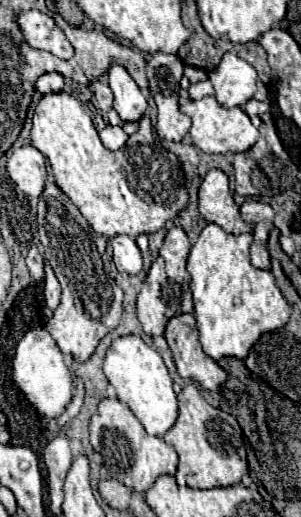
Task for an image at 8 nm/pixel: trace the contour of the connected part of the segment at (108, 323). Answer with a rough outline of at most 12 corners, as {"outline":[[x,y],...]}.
{"outline":[[56,183],[38,233],[62,285],[46,327],[86,361],[120,323],[122,289],[94,231]]}

